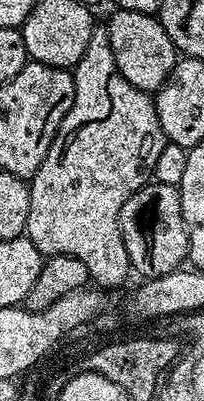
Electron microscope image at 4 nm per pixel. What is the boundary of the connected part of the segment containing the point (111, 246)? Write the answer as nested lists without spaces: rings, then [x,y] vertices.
[[[94,31],[92,38],[88,42],[88,50],[84,50],[84,58],[80,58],[80,62],[72,71],[74,73],[74,104],[68,110],[64,122],[60,122],[60,130],[44,158],[44,162],[40,162],[40,170],[36,170],[36,174],[29,181],[30,205],[28,206],[28,226],[26,227],[25,236],[36,246],[36,250],[42,252],[43,257],[71,256],[72,258],[80,258],[80,262],[84,262],[84,266],[88,266],[91,281],[99,289],[118,288],[129,276],[132,276],[128,250],[124,250],[124,238],[120,230],[120,210],[124,206],[124,202],[128,202],[128,198],[132,194],[136,194],[136,190],[140,190],[151,179],[156,166],[156,158],[160,158],[160,150],[164,150],[164,146],[168,141],[164,130],[160,126],[160,118],[154,109],[153,99],[147,93],[136,90],[136,86],[132,86],[118,73],[118,67],[114,61],[114,55],[110,49],[110,43],[105,31]]]

